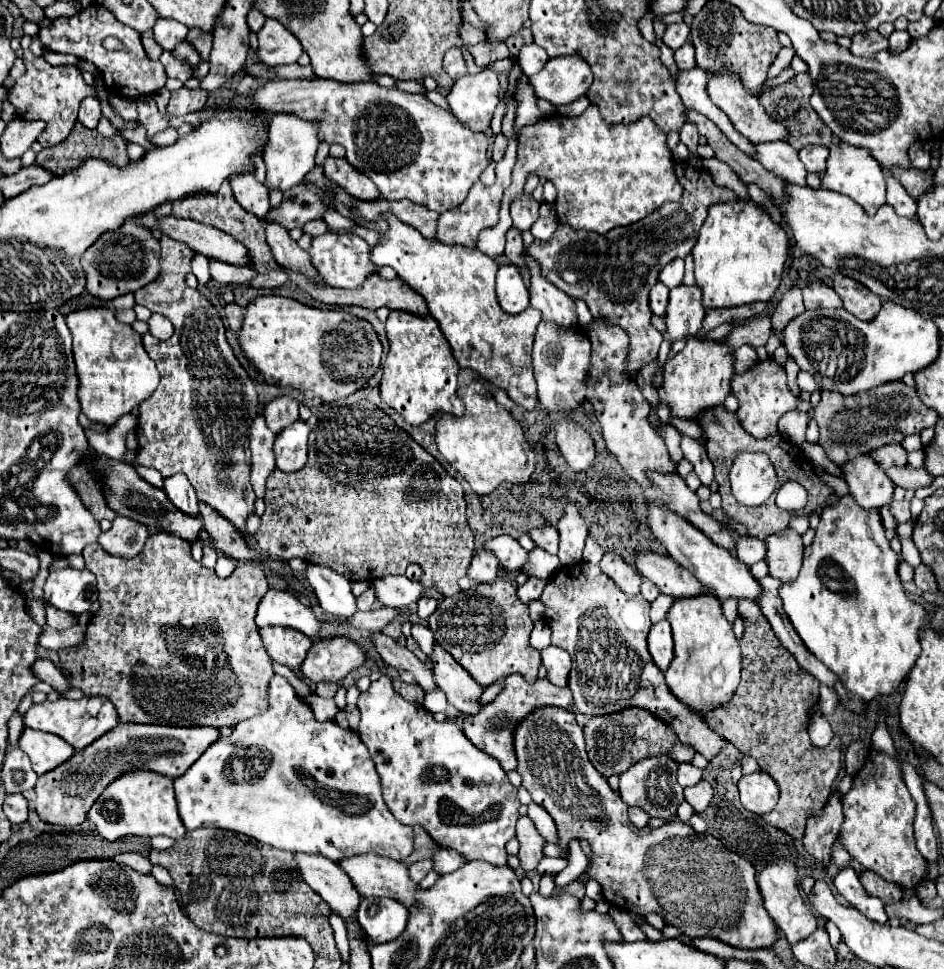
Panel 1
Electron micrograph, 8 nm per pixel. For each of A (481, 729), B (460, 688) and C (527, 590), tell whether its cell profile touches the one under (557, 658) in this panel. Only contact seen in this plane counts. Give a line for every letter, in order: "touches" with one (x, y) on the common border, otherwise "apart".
A: touches (555, 683)
B: apart
C: apart

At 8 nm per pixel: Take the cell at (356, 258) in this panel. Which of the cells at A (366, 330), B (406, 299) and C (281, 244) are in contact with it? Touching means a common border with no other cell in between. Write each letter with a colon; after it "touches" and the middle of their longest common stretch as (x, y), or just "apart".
A: apart
B: touches (345, 287)
C: touches (313, 266)

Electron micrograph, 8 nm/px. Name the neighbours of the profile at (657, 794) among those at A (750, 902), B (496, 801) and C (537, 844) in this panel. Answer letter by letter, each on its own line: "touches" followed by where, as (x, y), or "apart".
A: touches (623, 799)
B: apart
C: apart

